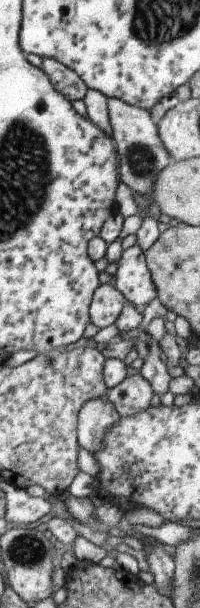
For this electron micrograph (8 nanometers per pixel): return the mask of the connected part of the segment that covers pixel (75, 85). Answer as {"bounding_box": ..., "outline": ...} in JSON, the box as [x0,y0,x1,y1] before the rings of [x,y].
{"bounding_box":[38,57,86,102],"outline":[[[40,57],[41,65],[38,67],[41,72],[50,80],[51,86],[64,96],[69,102],[81,100],[86,93],[86,86],[83,81],[66,66],[49,57]]]}

